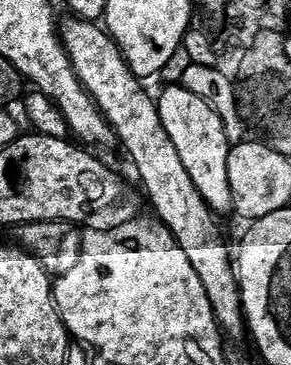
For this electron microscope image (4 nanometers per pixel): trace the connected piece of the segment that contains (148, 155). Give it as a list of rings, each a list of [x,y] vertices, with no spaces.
[[[76,16],[67,18],[66,22],[64,19],[60,23],[59,33],[73,71],[85,85],[87,93],[92,95],[93,102],[100,107],[101,114],[108,119],[116,139],[121,140],[122,148],[129,153],[137,169],[137,178],[153,205],[152,213],[172,232],[179,248],[183,248],[187,255],[191,268],[195,268],[195,276],[199,276],[203,292],[207,292],[207,300],[211,300],[211,312],[222,335],[226,339],[246,337],[247,323],[241,307],[237,272],[231,261],[231,246],[225,243],[217,227],[218,215],[210,210],[203,196],[199,196],[199,188],[191,184],[191,176],[187,176],[183,160],[179,160],[179,152],[175,152],[175,144],[171,144],[171,136],[167,136],[167,128],[163,128],[159,120],[156,101],[151,94],[149,98],[140,80],[129,71],[124,58],[126,55],[114,42],[112,34],[102,27],[101,31],[96,21]]]

